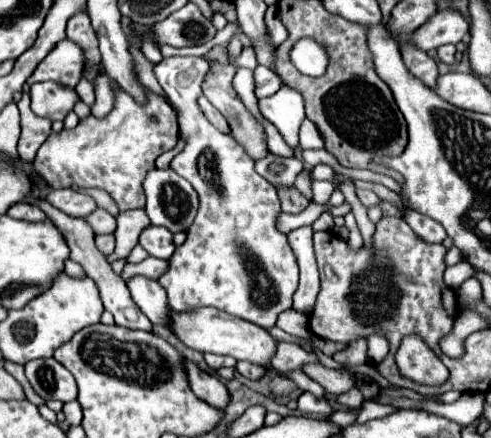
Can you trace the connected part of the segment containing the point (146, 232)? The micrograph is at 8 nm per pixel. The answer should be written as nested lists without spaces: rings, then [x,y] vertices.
[[[157,225],[145,227],[139,235],[139,243],[151,257],[157,257],[157,259],[167,259],[175,251],[173,233],[169,229],[157,227]]]

